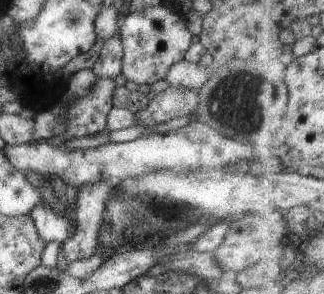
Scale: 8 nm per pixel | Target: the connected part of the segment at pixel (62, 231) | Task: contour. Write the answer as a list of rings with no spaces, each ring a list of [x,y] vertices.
[[[38,202],[36,208],[32,206],[32,210],[28,212],[35,225],[35,230],[38,238],[48,244],[49,242],[58,242],[61,244],[65,239],[68,239],[74,230],[69,212],[64,214],[56,214],[47,203]]]

